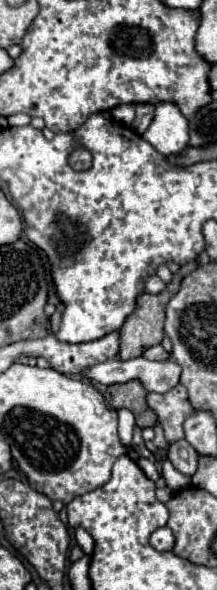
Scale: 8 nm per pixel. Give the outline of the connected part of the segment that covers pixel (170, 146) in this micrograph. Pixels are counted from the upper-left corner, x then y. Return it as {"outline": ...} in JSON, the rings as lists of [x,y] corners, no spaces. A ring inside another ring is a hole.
{"outline":[[[170,102],[156,104],[156,114],[144,138],[162,154],[178,154],[188,148],[188,120]]]}

